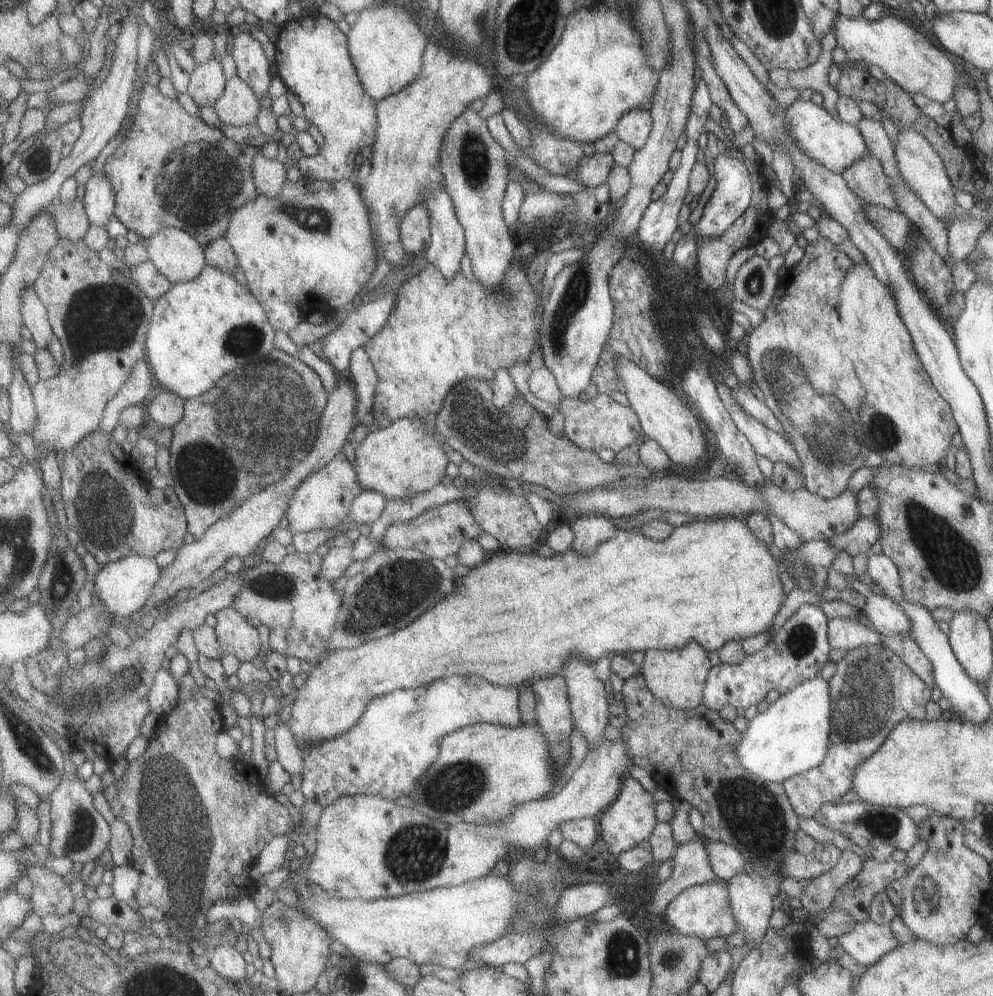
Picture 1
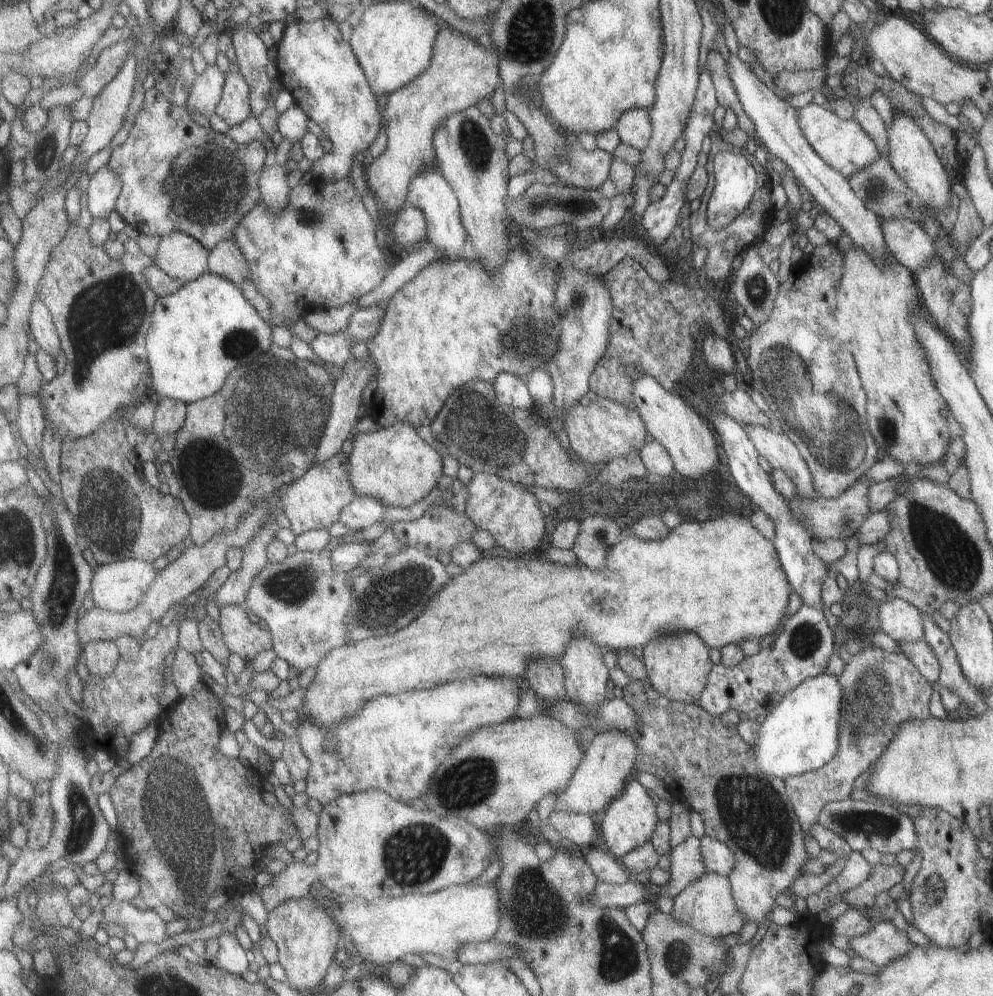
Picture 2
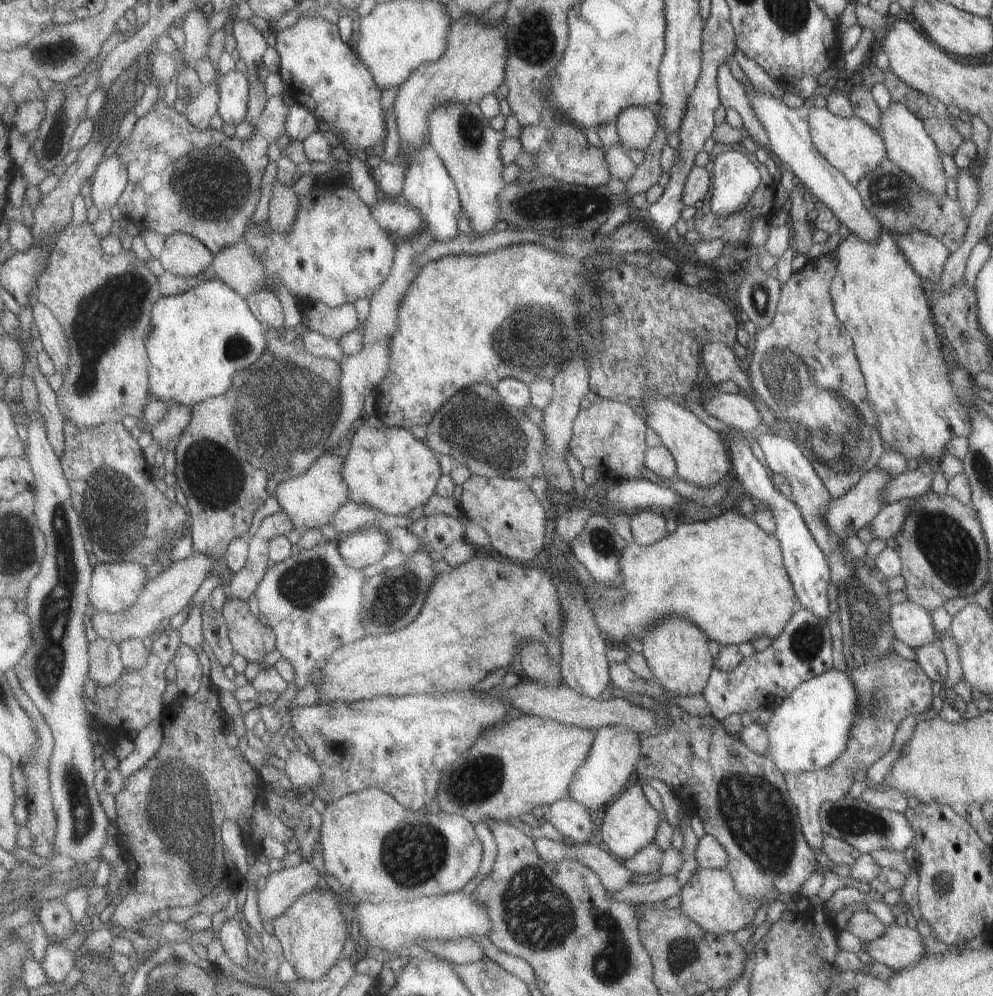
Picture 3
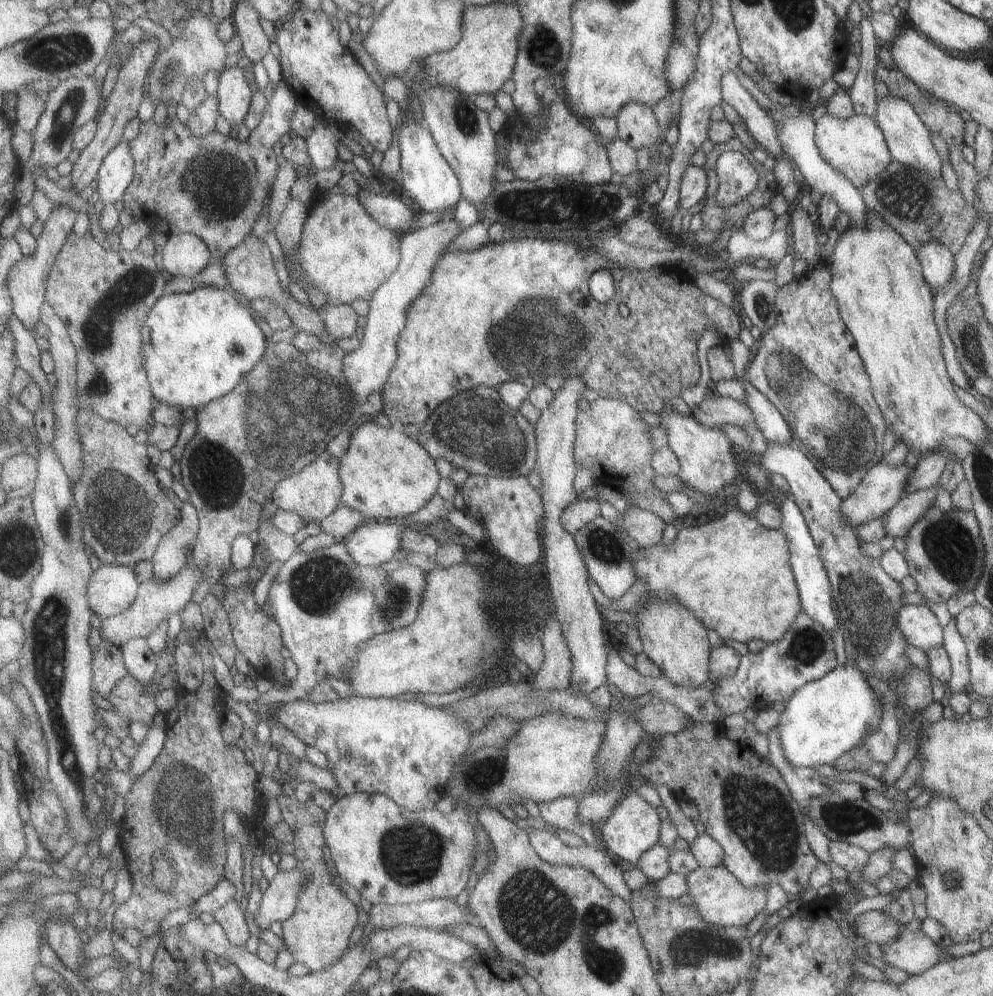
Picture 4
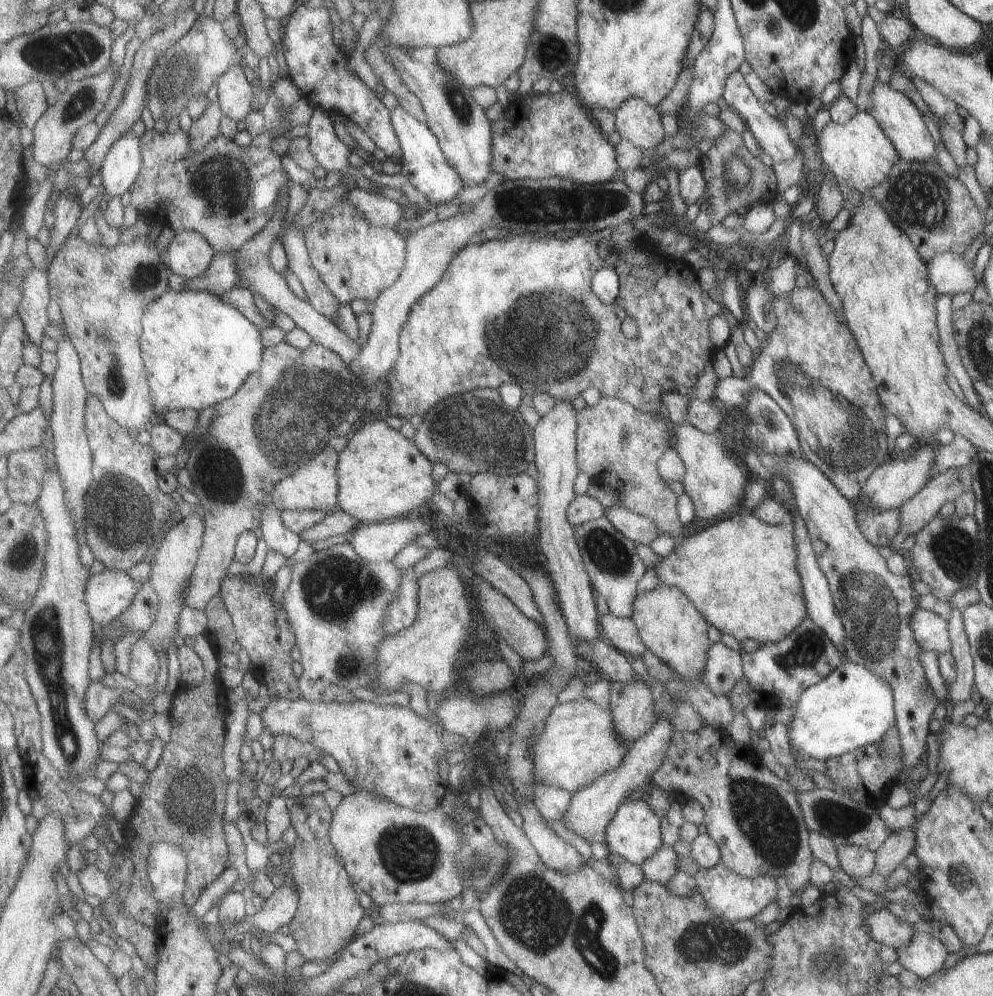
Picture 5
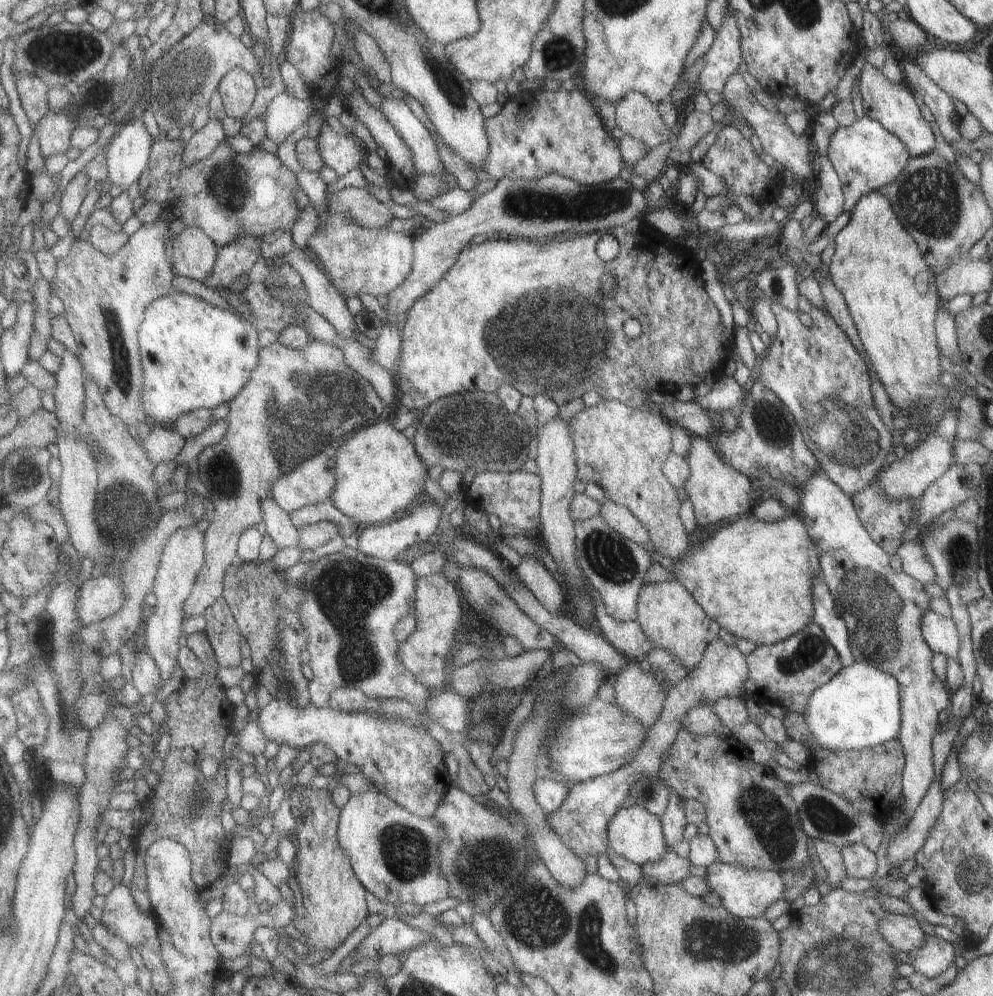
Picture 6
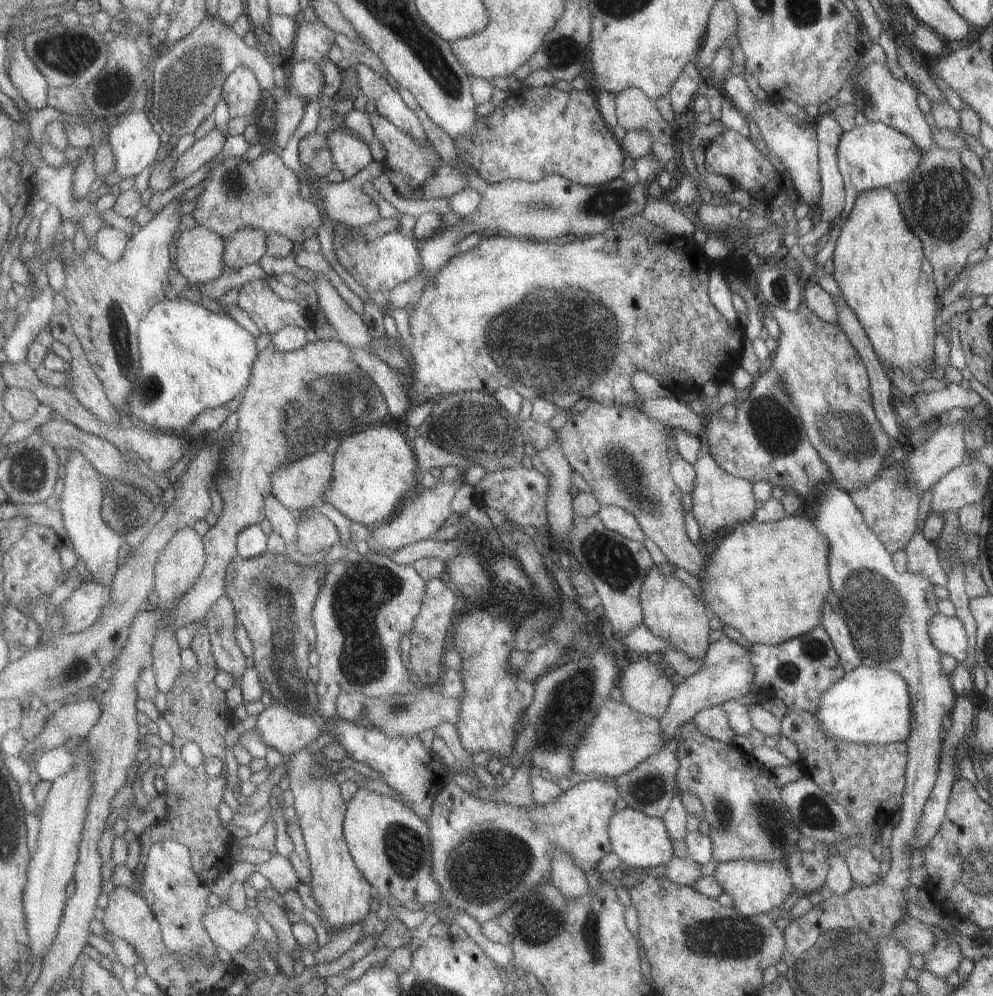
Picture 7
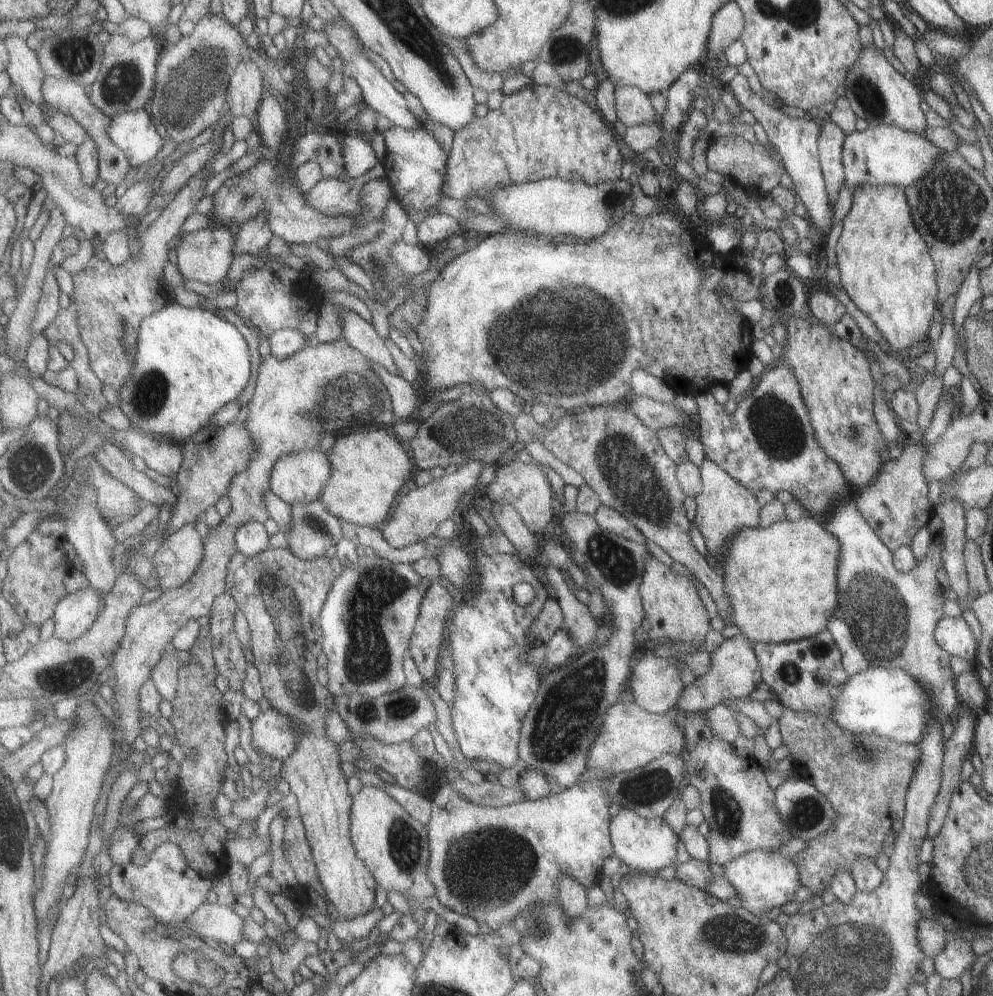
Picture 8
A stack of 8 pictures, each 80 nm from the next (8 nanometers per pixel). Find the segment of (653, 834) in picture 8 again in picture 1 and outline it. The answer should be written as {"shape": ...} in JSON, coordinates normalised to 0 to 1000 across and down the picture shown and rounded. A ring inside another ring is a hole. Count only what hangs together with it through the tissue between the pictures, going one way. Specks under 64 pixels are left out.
{"shape":[[[632,778],[627,784],[625,795],[619,805],[616,805],[615,809],[605,817],[604,837],[617,858],[621,860],[626,858],[629,854],[635,853],[658,837],[659,830],[662,829],[663,825],[658,819],[658,811],[661,807],[658,807],[656,798],[648,793],[642,784]]]}

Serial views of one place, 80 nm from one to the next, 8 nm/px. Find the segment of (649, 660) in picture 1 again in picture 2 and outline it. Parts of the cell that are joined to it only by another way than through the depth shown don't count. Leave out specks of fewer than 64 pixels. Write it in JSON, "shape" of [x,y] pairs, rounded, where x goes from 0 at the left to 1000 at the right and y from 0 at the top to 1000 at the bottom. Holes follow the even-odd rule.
{"shape":[[[684,636],[682,638],[666,638],[656,642],[647,650],[647,666],[651,673],[651,682],[662,697],[686,707],[700,706],[710,689],[710,680],[717,670],[712,658],[713,649],[700,636]]]}

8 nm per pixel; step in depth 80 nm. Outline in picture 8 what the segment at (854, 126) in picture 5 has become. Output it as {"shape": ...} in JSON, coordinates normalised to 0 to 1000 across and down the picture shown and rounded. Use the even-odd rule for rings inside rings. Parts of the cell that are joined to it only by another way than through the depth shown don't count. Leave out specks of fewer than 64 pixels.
{"shape":[[[874,126],[869,132],[859,131],[851,136],[847,147],[847,169],[849,185],[857,195],[865,187],[889,187],[891,185],[901,188],[913,188],[932,177],[942,165],[946,157],[943,149],[932,139],[911,133],[905,129],[894,126]]]}

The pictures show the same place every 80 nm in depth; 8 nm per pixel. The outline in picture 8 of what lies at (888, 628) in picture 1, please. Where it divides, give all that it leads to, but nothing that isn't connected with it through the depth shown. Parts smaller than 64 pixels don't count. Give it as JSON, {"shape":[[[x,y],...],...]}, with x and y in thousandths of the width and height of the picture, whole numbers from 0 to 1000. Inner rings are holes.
{"shape":[[[948,618],[940,631],[940,643],[956,660],[981,666],[984,644],[968,619]]]}

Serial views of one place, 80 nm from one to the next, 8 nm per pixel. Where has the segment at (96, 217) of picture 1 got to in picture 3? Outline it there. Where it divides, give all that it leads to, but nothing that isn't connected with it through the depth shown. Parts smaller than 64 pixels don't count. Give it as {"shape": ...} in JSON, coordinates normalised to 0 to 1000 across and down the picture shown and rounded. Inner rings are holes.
{"shape":[[[114,154],[103,163],[94,177],[91,194],[93,206],[101,215],[112,211],[114,207],[119,206],[128,185],[130,185],[128,165],[122,163],[120,157]]]}

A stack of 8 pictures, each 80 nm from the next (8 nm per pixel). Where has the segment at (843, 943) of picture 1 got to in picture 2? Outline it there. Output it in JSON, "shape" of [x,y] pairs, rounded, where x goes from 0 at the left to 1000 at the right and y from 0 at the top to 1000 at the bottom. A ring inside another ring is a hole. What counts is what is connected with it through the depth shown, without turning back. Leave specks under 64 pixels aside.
{"shape":[[[881,924],[880,930],[878,928],[878,931],[867,940],[857,941],[855,950],[868,963],[888,971],[902,960],[913,958],[919,948],[897,925]]]}

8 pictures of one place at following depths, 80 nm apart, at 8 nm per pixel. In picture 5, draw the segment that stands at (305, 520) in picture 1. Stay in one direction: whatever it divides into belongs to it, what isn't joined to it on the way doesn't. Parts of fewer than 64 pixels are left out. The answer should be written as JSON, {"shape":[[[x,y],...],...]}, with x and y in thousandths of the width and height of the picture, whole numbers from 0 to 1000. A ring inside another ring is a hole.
{"shape":[[[333,448],[325,452],[316,462],[309,464],[305,470],[276,488],[275,506],[281,513],[325,512],[335,515],[340,509],[342,486],[340,482],[340,466],[342,456]]]}

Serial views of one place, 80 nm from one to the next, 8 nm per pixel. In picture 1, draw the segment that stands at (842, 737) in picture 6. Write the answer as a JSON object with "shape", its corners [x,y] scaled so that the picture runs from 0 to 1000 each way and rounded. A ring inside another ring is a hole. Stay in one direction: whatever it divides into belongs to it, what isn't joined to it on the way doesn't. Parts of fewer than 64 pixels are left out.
{"shape":[[[825,677],[809,684],[791,697],[785,697],[772,713],[760,717],[756,723],[753,723],[748,735],[744,736],[745,739],[739,749],[744,769],[777,786],[788,786],[792,781],[823,769],[832,758],[833,750],[836,747],[837,712],[833,684]]]}

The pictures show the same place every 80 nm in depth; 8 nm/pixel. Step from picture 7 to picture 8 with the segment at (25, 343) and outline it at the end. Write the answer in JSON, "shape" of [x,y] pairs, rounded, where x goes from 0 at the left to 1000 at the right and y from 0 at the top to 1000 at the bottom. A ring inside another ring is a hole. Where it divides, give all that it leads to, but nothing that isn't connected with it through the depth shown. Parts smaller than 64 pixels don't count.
{"shape":[[[51,269],[46,276],[43,295],[35,311],[35,319],[31,323],[31,335],[34,338],[47,331],[47,327],[54,324],[55,319],[62,313],[62,306],[59,305],[61,298],[61,289],[55,279],[55,269]]]}

